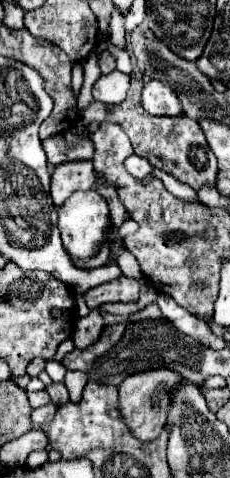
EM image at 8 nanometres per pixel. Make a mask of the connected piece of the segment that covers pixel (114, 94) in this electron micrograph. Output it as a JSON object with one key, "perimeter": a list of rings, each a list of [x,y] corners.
{"perimeter":[[[115,70],[109,72],[107,76],[101,76],[93,84],[93,98],[103,102],[103,104],[119,104],[125,100],[125,94],[129,90],[129,76]]]}

